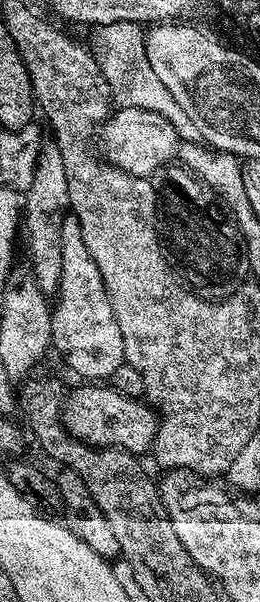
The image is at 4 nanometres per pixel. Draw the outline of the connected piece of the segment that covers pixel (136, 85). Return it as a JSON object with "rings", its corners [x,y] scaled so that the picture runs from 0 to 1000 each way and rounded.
{"rings":[[[446,35],[415,43],[373,47],[362,81],[388,120],[427,151],[427,166],[458,179],[558,181],[569,186],[615,188],[669,214],[696,236],[765,238],[781,233],[769,214],[677,169],[677,161],[646,153],[615,128],[588,120],[569,100],[562,56],[550,40],[500,35]]]}

